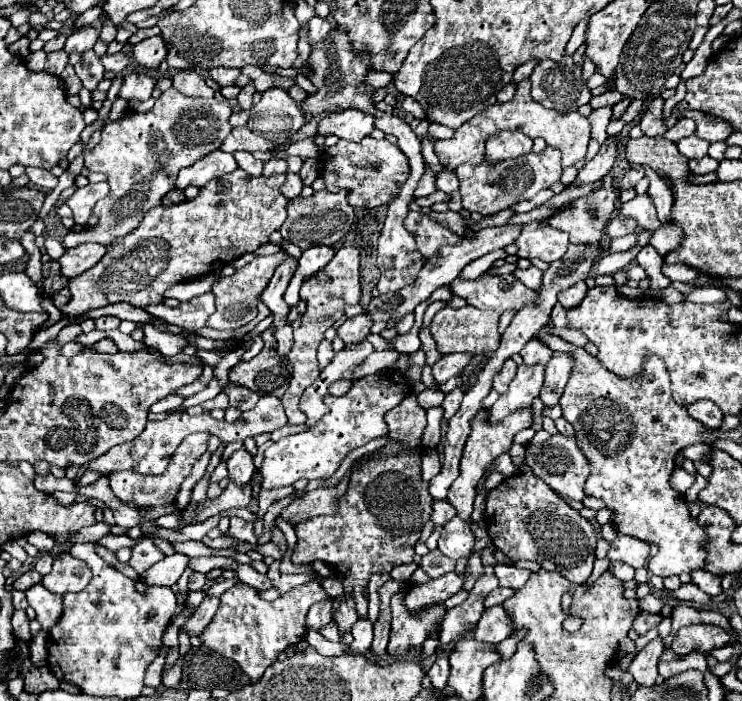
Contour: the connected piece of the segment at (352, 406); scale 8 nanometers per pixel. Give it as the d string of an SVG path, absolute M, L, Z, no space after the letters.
M386 369L354 381L352 389L344 397L326 395L324 403L330 407L330 413L326 413L318 423L314 423L306 431L284 437L264 451L264 463L260 467L264 477L262 487L264 489L286 487L294 485L298 479L308 481L328 479L330 475L336 473L336 469L352 449L358 449L368 441L384 437L388 433L384 415L398 403L402 403L402 399L408 393L410 393L408 379L400 375L398 369Z

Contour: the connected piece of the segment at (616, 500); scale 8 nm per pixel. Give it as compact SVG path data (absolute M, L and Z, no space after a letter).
M546 327L540 329L536 335L542 339L552 351L568 351L576 359L572 377L560 397L562 403L562 417L572 423L576 431L576 441L580 451L590 461L590 475L584 485L584 493L596 499L602 499L604 505L614 513L614 527L618 535L630 535L646 543L658 545L658 553L648 561L648 571L652 575L668 577L668 575L680 575L690 573L694 569L700 569L706 559L704 539L706 533L698 525L696 519L690 517L690 511L686 507L684 495L674 491L668 483L672 471L674 471L674 459L680 449L702 441L702 423L690 419L686 407L676 405L670 393L670 375L666 371L666 365L660 357L648 355L642 365L642 375L634 379L622 379L608 371L596 357L586 353L580 347L574 347L560 337L552 337L546 333Z

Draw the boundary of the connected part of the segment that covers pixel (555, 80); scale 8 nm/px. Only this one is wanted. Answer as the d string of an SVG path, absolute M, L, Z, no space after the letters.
M570 55L568 61L542 61L530 75L530 81L534 101L548 109L556 109L558 113L576 111L592 99L592 93L582 79L582 67L576 65Z

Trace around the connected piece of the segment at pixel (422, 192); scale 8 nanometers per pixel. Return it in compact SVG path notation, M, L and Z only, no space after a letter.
M426 165L426 171L424 171L422 179L418 181L418 187L414 189L414 199L426 197L426 195L430 195L434 191L436 191L436 173Z

